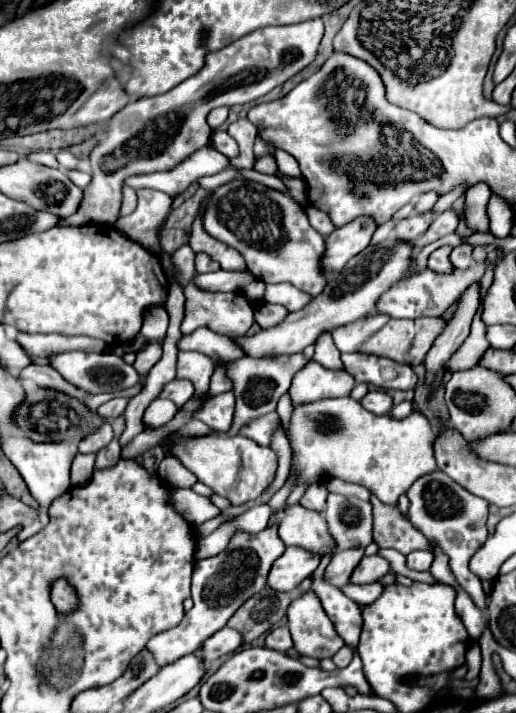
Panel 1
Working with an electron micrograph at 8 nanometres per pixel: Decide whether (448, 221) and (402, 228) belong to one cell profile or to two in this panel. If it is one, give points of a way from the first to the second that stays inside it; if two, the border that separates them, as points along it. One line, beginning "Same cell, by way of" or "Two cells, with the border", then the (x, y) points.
Two cells, with the border (414, 243), (415, 240), (418, 240), (421, 236), (424, 236), (424, 233), (427, 233), (429, 231), (430, 225), (434, 222), (436, 215)

